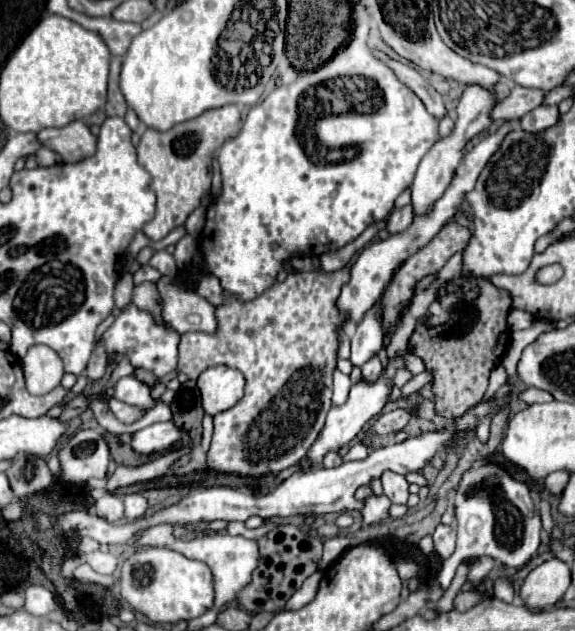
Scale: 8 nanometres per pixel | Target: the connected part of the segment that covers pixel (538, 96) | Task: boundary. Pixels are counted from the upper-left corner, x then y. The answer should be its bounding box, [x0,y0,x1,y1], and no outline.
[493,87,545,119]

